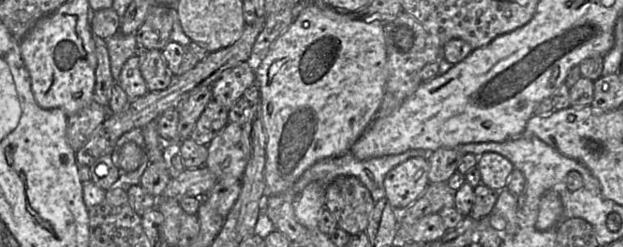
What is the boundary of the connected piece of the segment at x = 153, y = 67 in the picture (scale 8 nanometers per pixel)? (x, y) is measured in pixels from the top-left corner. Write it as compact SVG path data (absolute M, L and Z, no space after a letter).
M139 50L139 69L148 91L162 91L173 80L173 75L167 69L162 50Z

